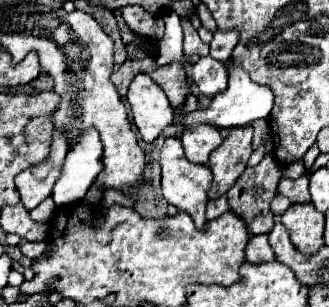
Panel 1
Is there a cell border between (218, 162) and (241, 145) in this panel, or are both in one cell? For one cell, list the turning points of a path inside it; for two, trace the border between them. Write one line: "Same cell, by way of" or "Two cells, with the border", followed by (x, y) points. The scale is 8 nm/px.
Same cell, by way of (226, 162)

